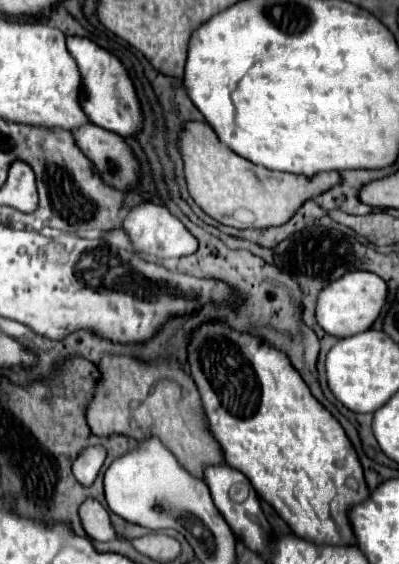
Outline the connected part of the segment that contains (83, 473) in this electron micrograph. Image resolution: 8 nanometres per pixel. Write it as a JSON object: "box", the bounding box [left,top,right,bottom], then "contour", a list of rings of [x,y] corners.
{"box":[72,446,105,486],"contour":[[[103,446],[85,448],[72,463],[73,476],[77,478],[77,482],[83,486],[91,486],[99,474],[99,468],[103,466],[103,460],[105,460],[105,448]]]}

